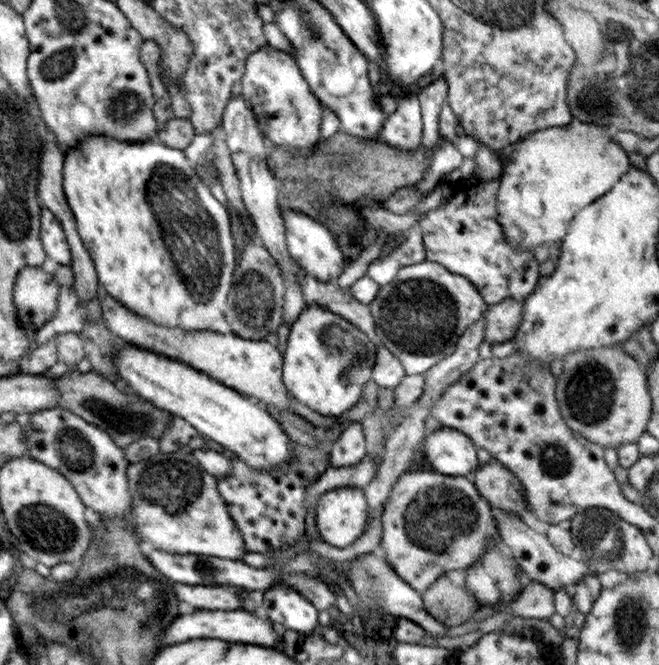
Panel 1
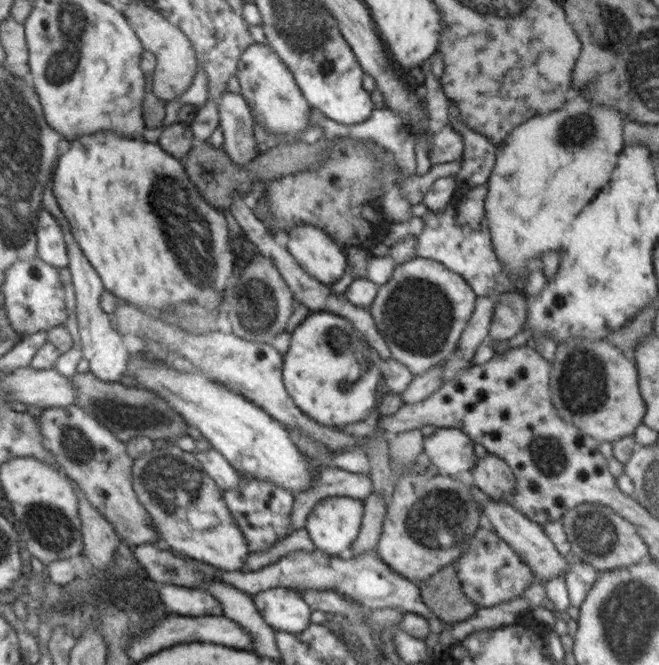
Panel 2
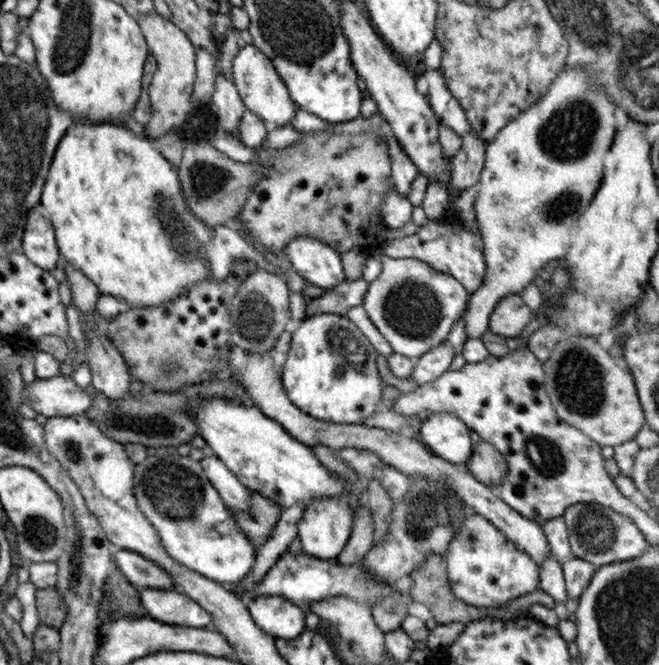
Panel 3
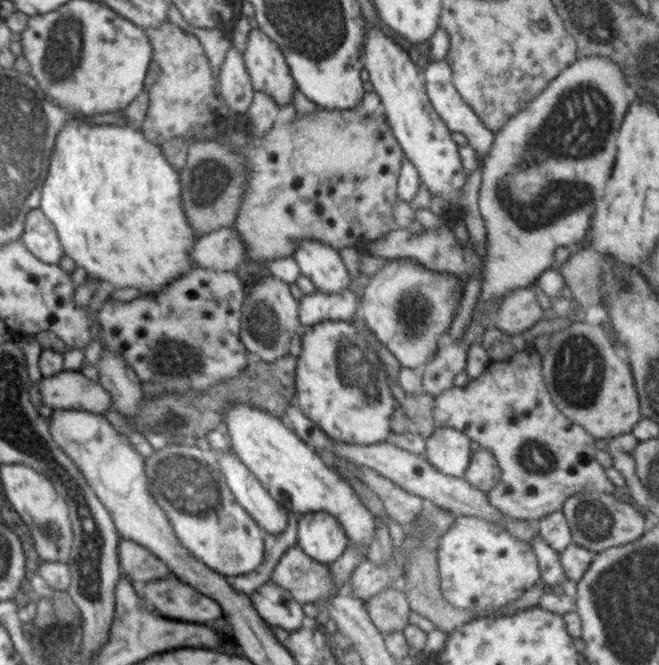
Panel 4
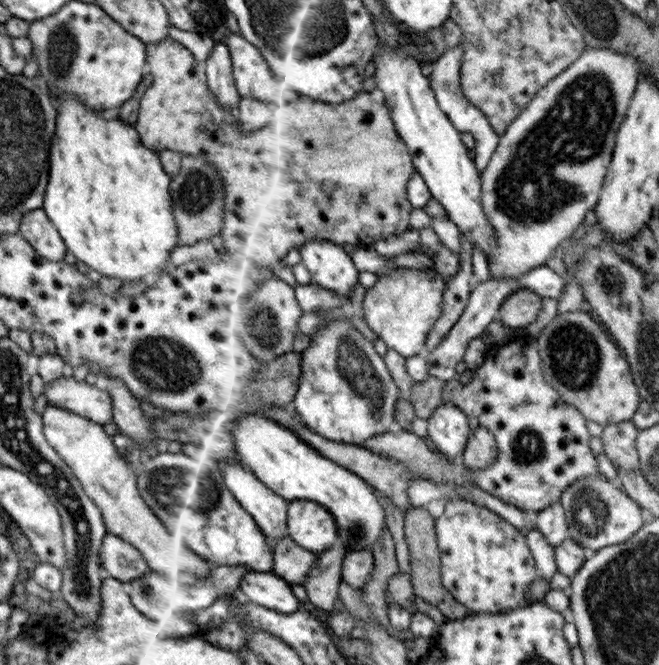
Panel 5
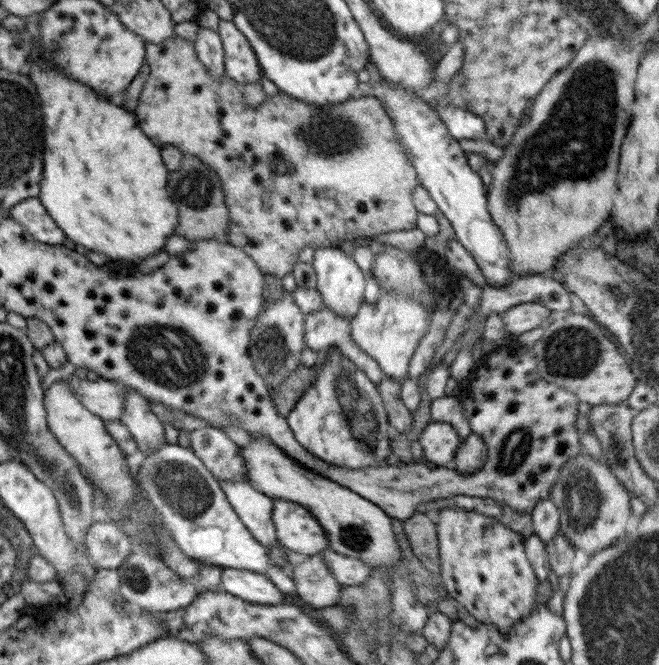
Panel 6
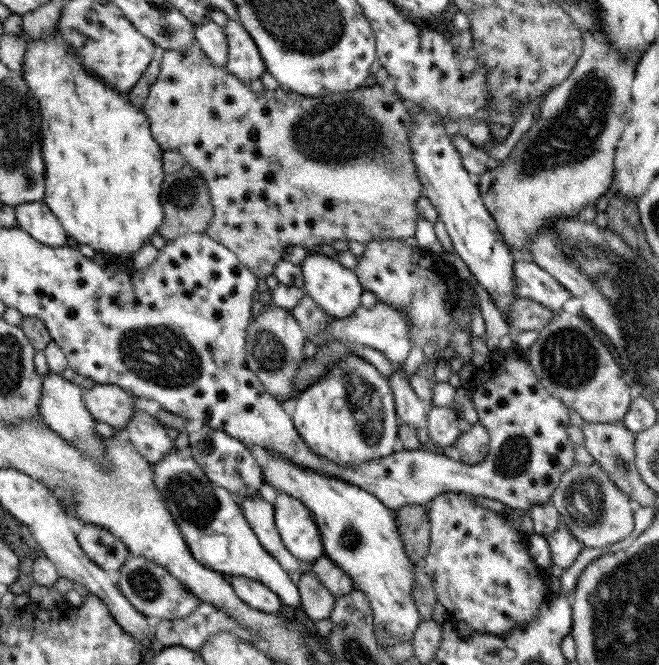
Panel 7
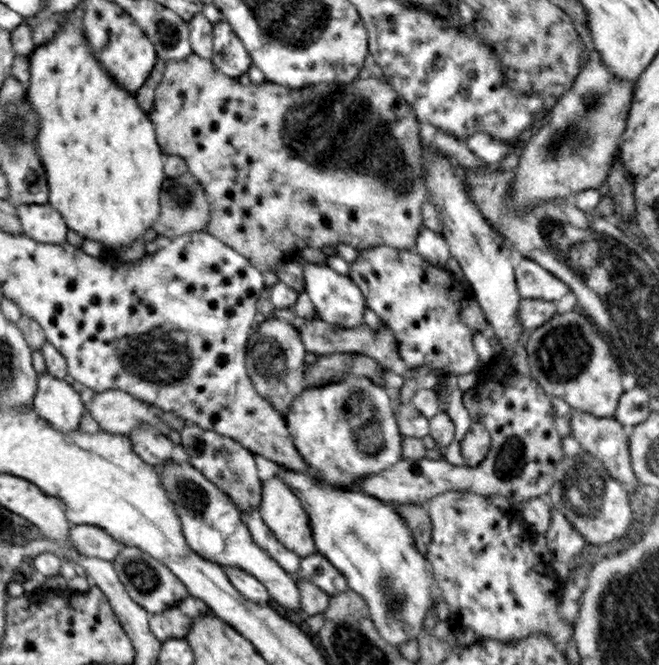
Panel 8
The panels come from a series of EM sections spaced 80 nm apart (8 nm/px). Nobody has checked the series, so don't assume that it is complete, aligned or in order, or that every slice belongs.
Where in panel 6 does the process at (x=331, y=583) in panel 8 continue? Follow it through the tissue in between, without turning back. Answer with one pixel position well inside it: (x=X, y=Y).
(x=352, y=571)

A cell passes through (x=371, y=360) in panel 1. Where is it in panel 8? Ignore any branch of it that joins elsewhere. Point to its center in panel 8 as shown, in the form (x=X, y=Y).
(x=346, y=430)

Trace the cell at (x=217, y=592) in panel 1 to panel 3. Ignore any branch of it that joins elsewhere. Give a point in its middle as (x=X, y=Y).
(x=168, y=606)

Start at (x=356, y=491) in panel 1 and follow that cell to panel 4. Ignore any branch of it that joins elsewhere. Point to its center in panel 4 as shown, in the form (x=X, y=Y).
(x=322, y=536)

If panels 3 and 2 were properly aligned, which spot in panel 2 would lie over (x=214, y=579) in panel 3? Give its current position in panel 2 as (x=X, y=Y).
(x=218, y=569)

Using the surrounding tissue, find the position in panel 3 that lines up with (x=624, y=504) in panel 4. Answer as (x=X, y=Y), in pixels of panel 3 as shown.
(x=623, y=511)

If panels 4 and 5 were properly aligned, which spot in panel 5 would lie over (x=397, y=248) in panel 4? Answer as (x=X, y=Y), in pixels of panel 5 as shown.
(x=404, y=247)

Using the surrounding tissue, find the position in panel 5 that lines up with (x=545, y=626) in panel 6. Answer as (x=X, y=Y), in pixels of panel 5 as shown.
(x=549, y=615)

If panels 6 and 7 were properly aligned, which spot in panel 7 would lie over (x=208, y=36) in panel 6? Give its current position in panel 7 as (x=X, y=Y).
(x=217, y=39)

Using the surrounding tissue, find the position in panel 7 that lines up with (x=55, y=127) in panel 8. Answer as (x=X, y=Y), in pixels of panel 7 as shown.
(x=46, y=121)

